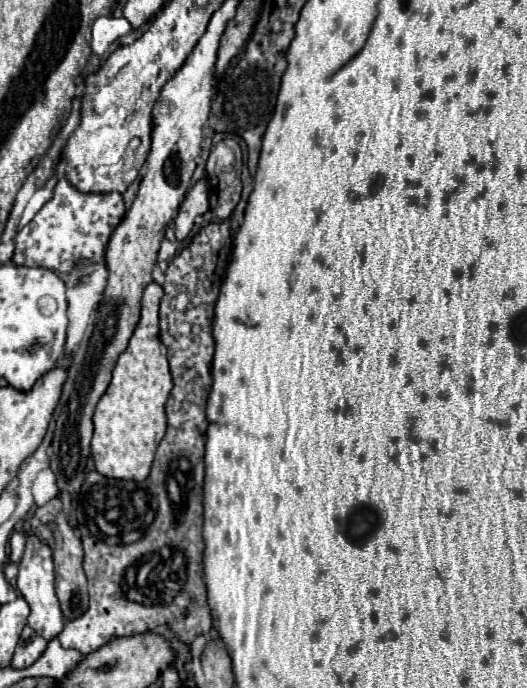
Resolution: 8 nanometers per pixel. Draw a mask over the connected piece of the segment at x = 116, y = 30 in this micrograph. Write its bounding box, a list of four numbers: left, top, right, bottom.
[91,15,131,55]

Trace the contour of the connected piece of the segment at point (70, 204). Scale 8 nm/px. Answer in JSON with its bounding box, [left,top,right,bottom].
[13,179,125,273]

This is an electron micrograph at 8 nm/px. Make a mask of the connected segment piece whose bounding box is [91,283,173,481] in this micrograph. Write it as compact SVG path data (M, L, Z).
M149 283L143 293L141 321L129 341L127 351L119 357L113 379L97 403L93 415L95 435L91 441L91 453L95 469L111 479L145 481L149 477L155 451L165 435L165 403L171 395L173 383L167 365L167 349L159 339L159 301L163 289L157 283Z

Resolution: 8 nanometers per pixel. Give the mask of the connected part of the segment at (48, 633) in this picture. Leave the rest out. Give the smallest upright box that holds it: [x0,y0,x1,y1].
[17,535,65,641]

